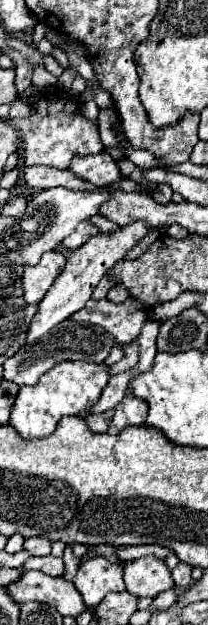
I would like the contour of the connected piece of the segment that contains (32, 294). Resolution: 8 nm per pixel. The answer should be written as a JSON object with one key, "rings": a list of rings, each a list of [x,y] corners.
{"rings":[[[48,251],[42,255],[38,265],[26,265],[24,267],[24,301],[28,305],[38,305],[44,297],[44,293],[50,289],[54,279],[62,273],[64,269],[64,255],[58,251]]]}

